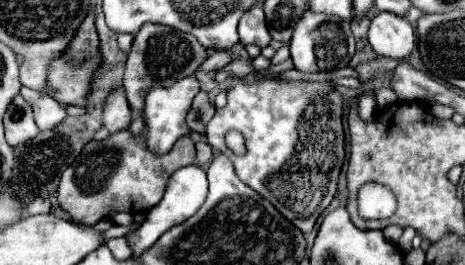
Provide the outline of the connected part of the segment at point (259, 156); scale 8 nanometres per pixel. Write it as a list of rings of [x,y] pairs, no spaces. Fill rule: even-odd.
[[[275,74],[261,78],[245,78],[235,84],[227,94],[227,106],[217,110],[213,120],[207,124],[207,142],[231,158],[235,172],[241,182],[265,196],[291,224],[303,234],[309,234],[317,218],[325,212],[337,192],[337,176],[345,160],[345,132],[343,132],[343,96],[327,82],[289,82]],[[239,130],[245,136],[247,154],[235,156],[225,146],[225,134]]]

